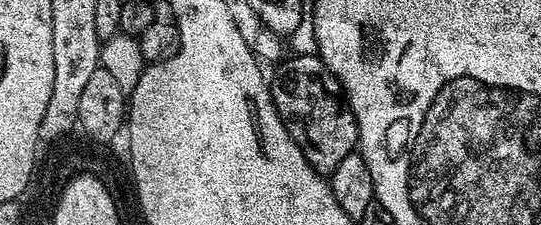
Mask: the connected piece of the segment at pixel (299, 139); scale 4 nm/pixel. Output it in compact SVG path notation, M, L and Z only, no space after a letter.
M318 53L309 56L296 54L278 63L279 70L270 79L271 99L293 140L305 152L305 160L318 174L330 176L345 160L356 153L359 144L359 125L344 97L343 87L329 72Z

